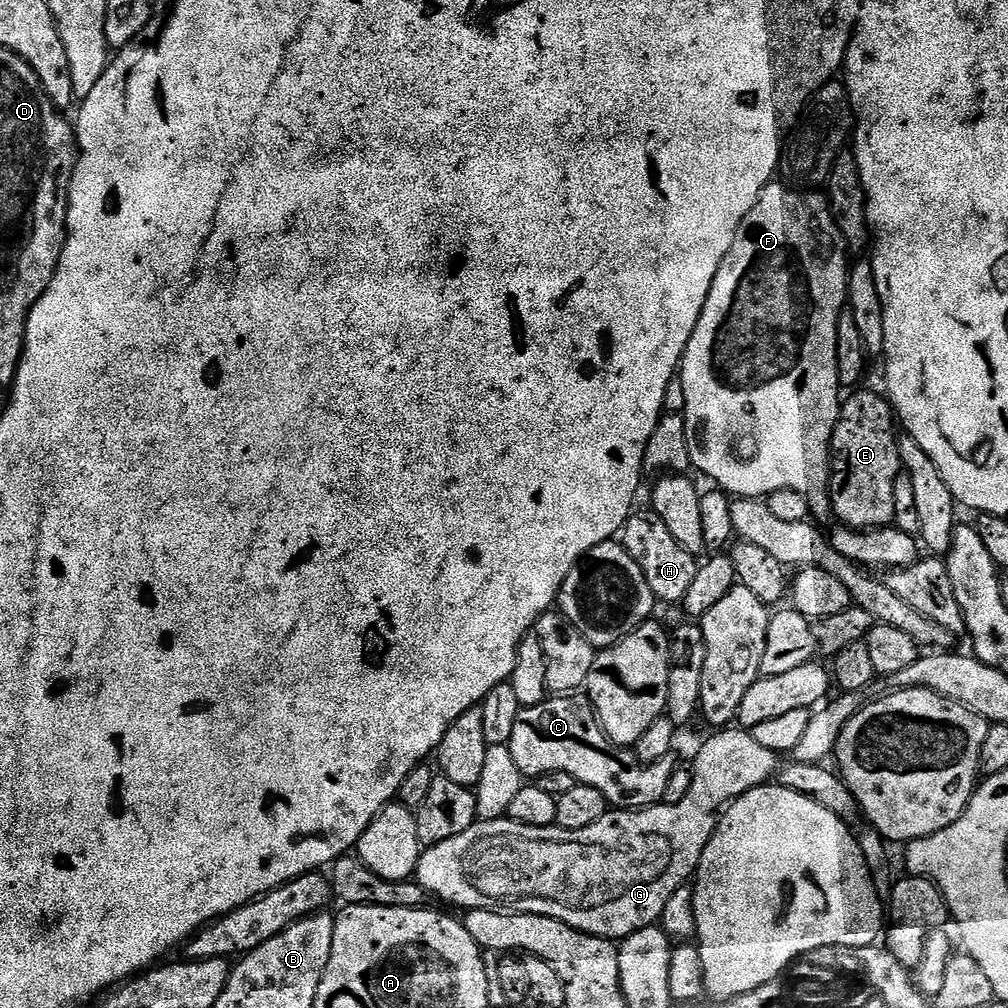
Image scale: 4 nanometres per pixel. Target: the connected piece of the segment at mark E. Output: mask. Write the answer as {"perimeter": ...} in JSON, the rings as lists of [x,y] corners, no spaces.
{"perimeter":[[[856,392],[849,400],[847,397],[832,432],[828,495],[832,497],[832,516],[846,528],[886,528],[894,521],[894,482],[902,471],[898,420],[891,403],[880,396],[876,392]]]}

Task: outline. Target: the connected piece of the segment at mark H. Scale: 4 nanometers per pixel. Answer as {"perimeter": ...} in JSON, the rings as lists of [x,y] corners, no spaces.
{"perimeter":[[[653,510],[633,511],[632,515],[628,517],[628,521],[624,523],[622,543],[630,554],[630,558],[634,558],[634,562],[638,562],[638,570],[642,570],[642,574],[646,577],[646,582],[656,595],[657,601],[661,605],[679,605],[684,599],[686,590],[690,590],[690,585],[694,583],[698,560],[674,538],[658,513]]]}

